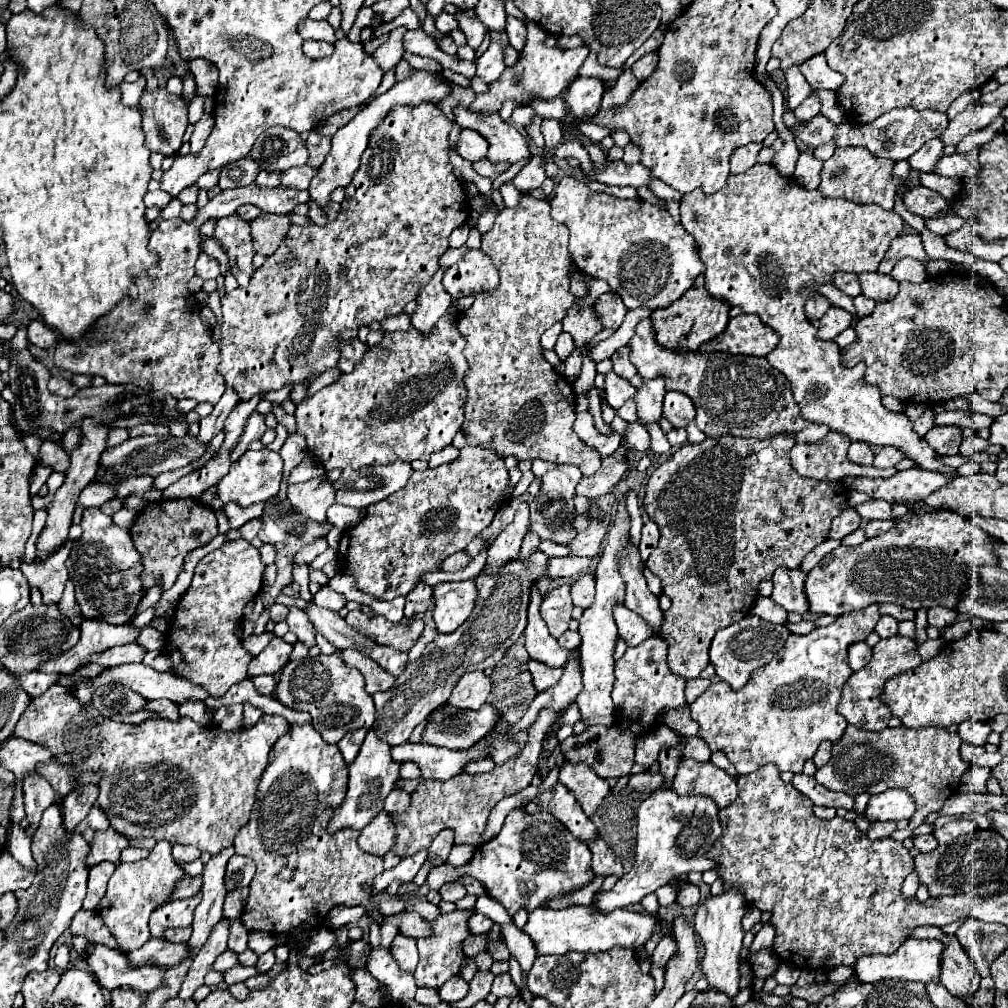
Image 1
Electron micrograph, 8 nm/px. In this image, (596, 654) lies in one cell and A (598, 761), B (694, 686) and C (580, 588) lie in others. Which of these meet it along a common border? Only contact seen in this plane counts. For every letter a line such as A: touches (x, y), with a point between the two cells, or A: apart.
A: touches (601, 724)
B: apart
C: touches (594, 593)

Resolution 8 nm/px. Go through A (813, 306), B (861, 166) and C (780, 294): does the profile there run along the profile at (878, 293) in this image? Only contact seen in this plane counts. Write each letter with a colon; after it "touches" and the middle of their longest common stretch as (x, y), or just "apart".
A: apart
B: apart
C: touches (866, 272)

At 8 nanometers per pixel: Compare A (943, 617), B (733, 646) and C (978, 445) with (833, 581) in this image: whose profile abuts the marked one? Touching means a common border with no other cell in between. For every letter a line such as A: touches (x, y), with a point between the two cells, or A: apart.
A: touches (941, 607)
B: apart
C: apart

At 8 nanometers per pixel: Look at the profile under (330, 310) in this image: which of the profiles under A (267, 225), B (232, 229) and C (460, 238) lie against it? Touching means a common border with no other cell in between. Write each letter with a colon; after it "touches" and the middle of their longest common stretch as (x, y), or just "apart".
A: touches (282, 242)
B: touches (249, 281)
C: touches (451, 233)

